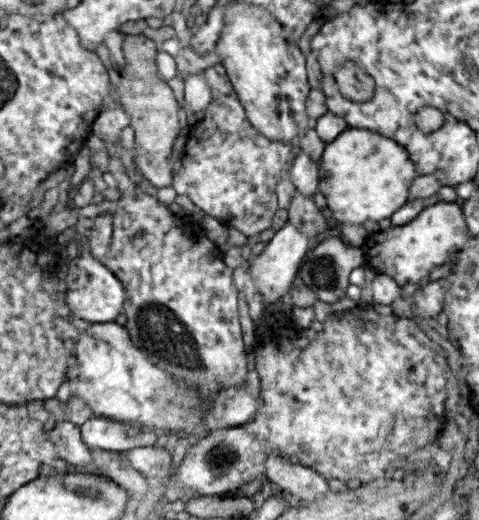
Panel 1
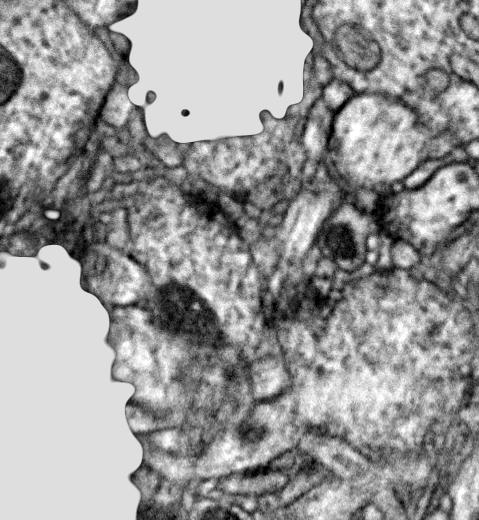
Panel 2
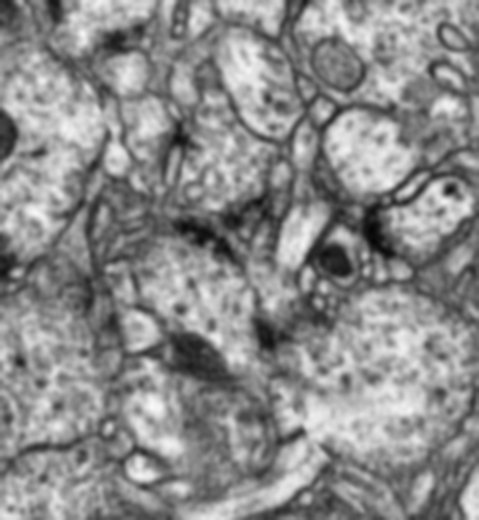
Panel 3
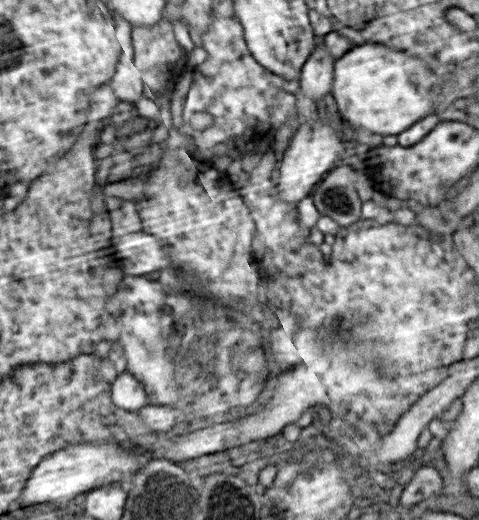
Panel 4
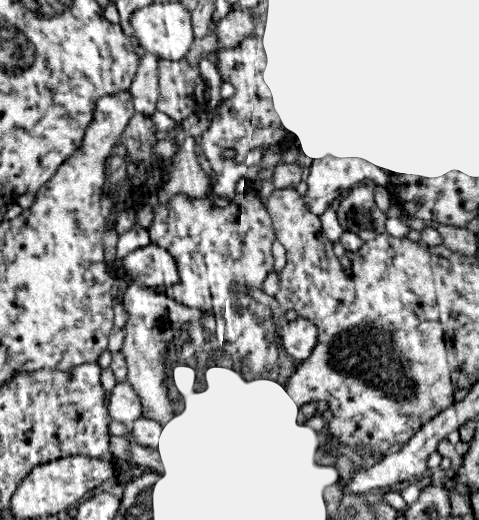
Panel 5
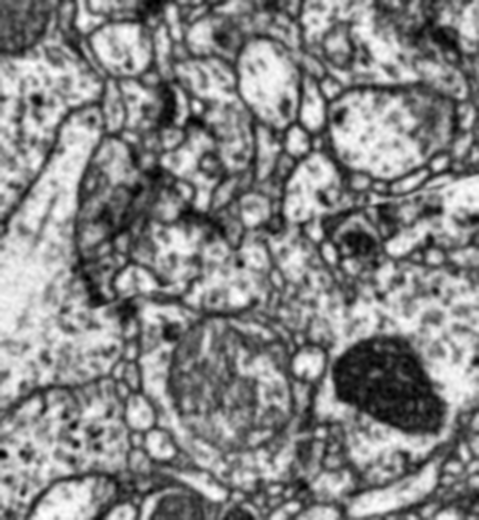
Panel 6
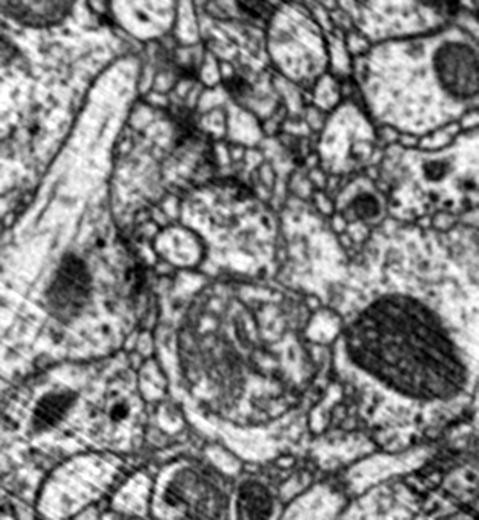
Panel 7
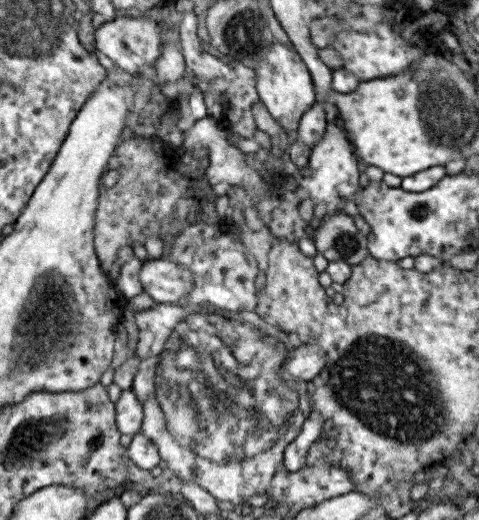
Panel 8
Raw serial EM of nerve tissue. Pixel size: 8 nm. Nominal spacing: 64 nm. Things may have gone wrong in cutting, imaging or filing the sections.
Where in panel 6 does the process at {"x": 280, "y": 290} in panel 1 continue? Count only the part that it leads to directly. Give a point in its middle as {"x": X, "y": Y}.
{"x": 304, "y": 202}

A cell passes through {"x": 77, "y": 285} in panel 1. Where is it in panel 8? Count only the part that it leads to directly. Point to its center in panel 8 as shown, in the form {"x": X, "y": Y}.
{"x": 170, "y": 283}

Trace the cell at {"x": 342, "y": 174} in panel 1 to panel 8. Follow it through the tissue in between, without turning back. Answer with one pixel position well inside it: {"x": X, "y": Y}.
{"x": 423, "y": 118}

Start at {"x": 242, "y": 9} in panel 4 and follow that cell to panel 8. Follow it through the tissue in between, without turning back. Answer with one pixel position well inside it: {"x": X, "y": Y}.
{"x": 284, "y": 84}

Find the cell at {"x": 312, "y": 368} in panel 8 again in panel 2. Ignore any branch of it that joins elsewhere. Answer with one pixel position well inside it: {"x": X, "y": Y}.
{"x": 269, "y": 377}

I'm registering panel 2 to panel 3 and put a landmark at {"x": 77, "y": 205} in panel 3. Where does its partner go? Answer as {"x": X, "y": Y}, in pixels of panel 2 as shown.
{"x": 77, "y": 152}

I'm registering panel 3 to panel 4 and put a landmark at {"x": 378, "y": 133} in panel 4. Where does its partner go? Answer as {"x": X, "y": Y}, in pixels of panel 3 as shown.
{"x": 373, "y": 192}

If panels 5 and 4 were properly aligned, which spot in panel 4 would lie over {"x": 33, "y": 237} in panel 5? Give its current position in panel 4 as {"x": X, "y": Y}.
{"x": 27, "y": 231}

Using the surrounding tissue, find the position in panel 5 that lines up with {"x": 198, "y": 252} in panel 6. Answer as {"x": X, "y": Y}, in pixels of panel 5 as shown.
{"x": 222, "y": 238}

